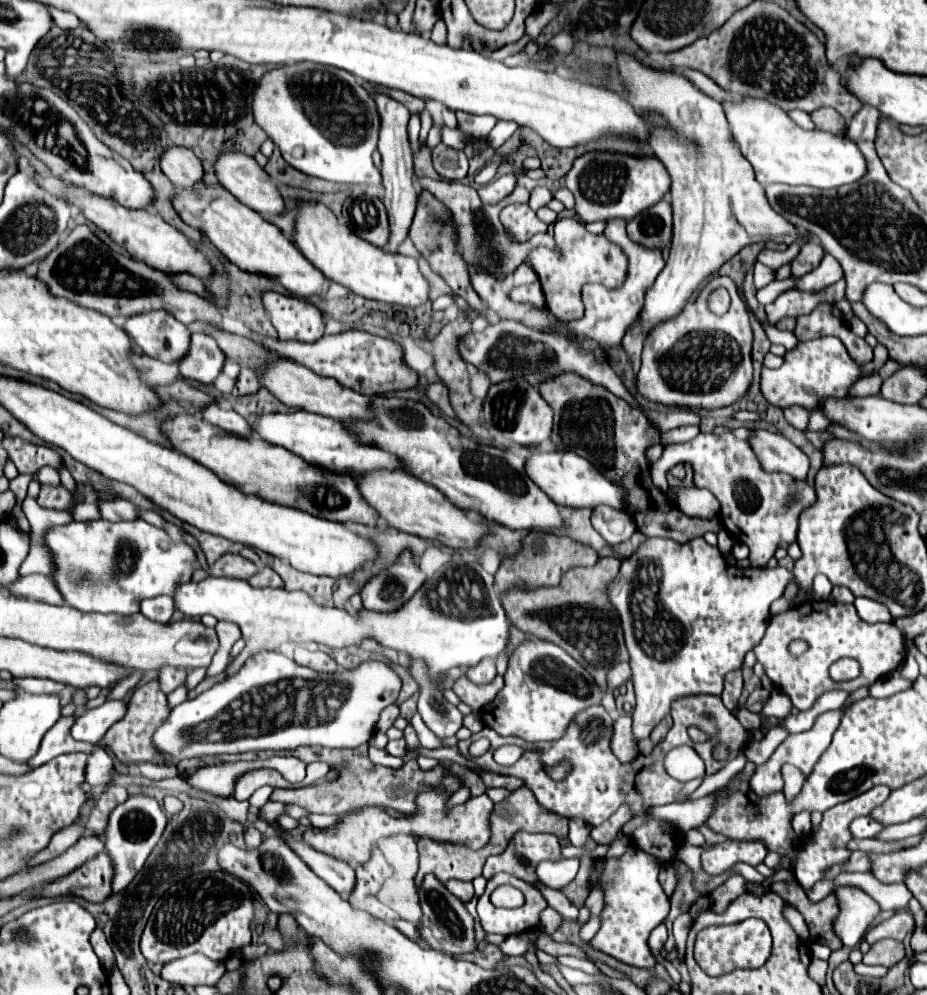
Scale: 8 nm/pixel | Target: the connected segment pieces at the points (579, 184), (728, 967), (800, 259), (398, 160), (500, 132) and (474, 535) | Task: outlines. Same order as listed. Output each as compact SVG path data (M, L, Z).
M585 152L575 158L569 170L567 188L575 196L575 210L583 222L623 218L631 220L645 208L651 208L669 192L669 174L655 156L629 156L617 152Z
M745 920L727 926L707 926L697 934L695 960L709 976L721 976L735 968L761 968L771 952L771 934L761 920Z
M811 240L811 242L807 242L803 248L801 248L801 252L799 252L799 256L791 262L793 266L793 276L805 276L807 272L811 272L821 260L823 260L823 248L815 242L815 240Z
M377 94L375 96L375 104L381 116L381 130L379 130L379 152L383 156L383 186L385 186L385 208L389 214L389 244L387 244L387 252L397 252L397 246L407 238L409 228L411 228L411 220L415 216L415 208L417 208L417 190L413 186L413 148L409 144L409 136L407 136L407 122L409 122L409 110L403 104L397 104L395 100L389 100L389 96L385 94Z
M499 120L497 122L497 126L491 130L491 134L489 134L489 138L487 138L487 142L489 142L489 146L491 148L499 148L515 130L517 130L519 126L515 124L515 122L507 122L507 120Z
M371 470L365 474L349 474L365 502L379 512L379 516L395 530L415 534L427 540L439 540L451 548L473 548L479 544L483 534L487 532L487 522L475 520L463 510L455 508L437 488L409 476L403 470Z

